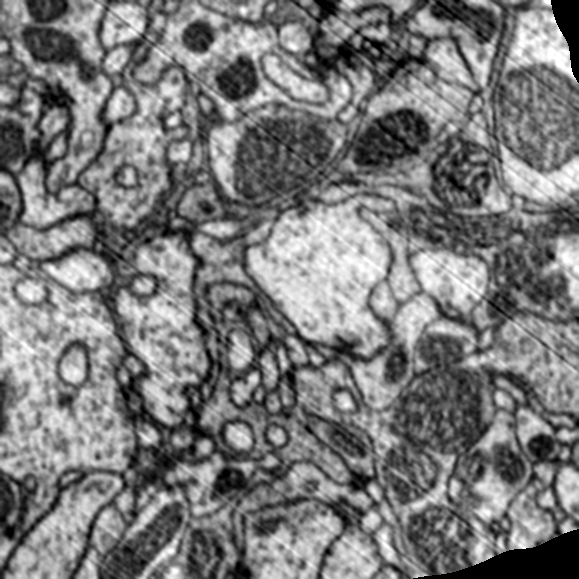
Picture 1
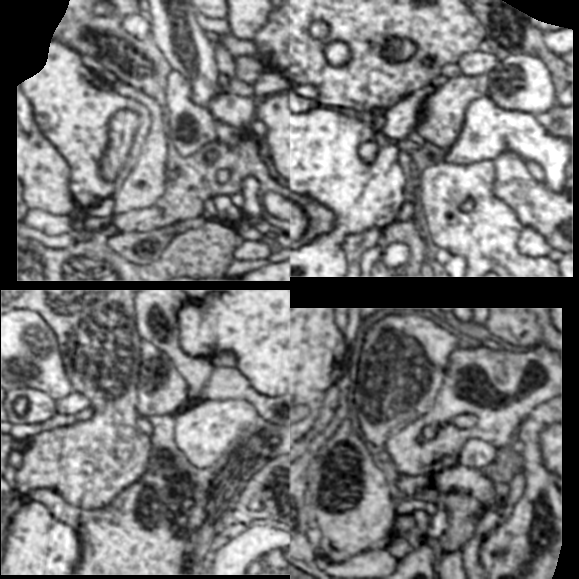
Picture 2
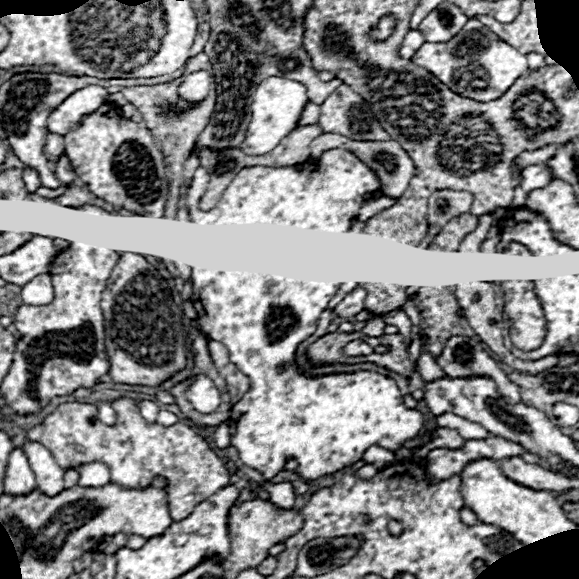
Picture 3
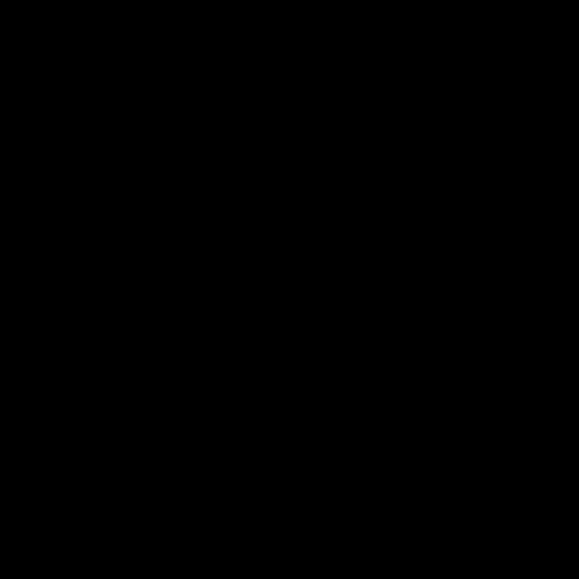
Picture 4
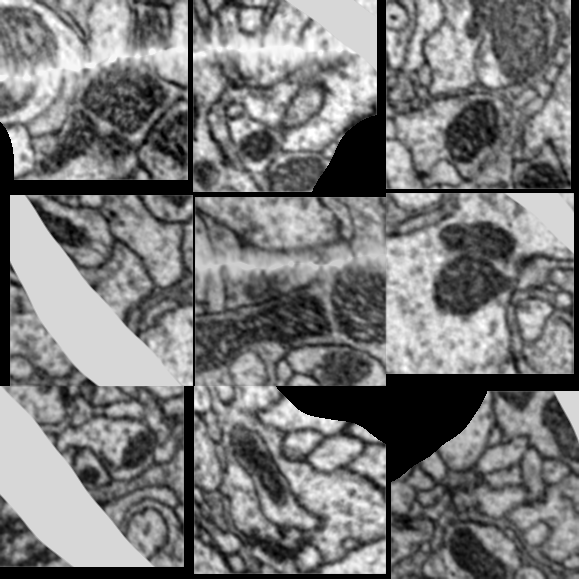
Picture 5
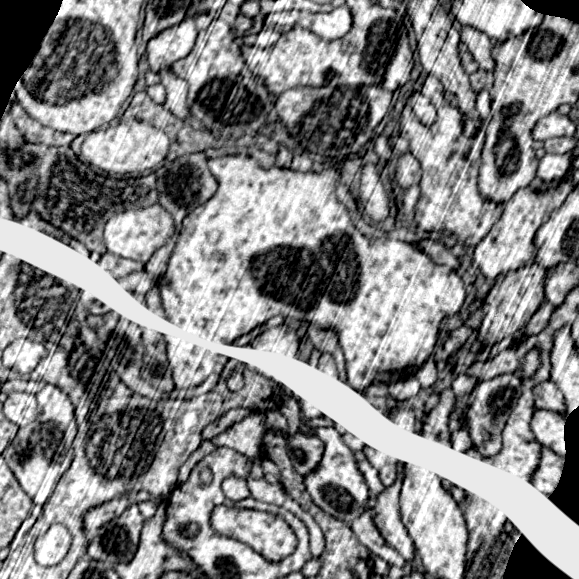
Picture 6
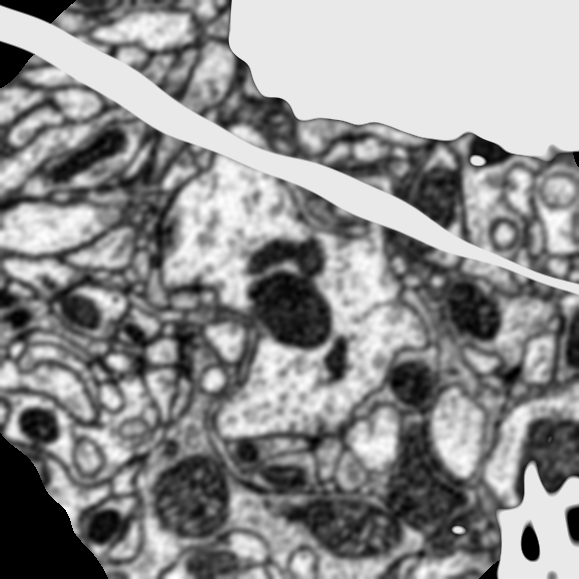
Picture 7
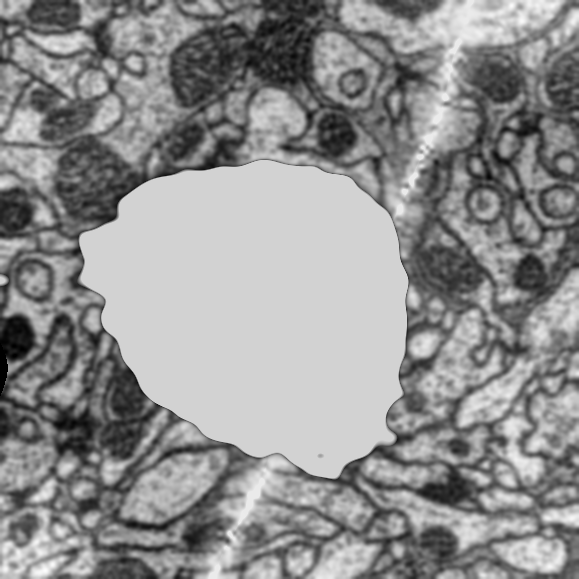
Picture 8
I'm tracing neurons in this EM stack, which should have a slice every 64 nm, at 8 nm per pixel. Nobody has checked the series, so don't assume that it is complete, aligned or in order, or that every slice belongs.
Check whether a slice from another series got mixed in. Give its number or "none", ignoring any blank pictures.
none

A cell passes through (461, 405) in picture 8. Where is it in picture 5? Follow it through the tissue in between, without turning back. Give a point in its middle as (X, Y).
(496, 504)

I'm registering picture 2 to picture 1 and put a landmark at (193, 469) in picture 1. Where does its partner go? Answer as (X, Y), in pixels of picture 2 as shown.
(211, 100)

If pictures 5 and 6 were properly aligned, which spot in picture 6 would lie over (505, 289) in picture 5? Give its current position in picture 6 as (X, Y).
(299, 309)

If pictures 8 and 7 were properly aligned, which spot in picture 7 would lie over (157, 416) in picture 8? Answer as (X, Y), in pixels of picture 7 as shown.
(95, 286)

